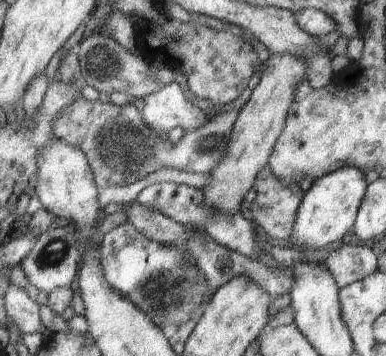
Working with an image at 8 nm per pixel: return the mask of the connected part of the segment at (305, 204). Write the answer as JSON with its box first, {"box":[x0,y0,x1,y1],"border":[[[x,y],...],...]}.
{"box":[282,165,366,250],"border":[[[347,165],[337,167],[334,171],[329,171],[312,181],[297,207],[291,236],[282,245],[295,249],[304,247],[307,250],[314,250],[339,240],[351,228],[356,217],[366,189],[364,174],[357,170],[357,167]]]}

